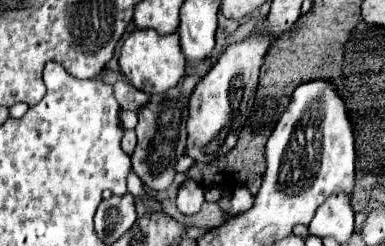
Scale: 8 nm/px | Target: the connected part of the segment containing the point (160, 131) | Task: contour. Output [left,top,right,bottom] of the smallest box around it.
[131,84,189,190]

